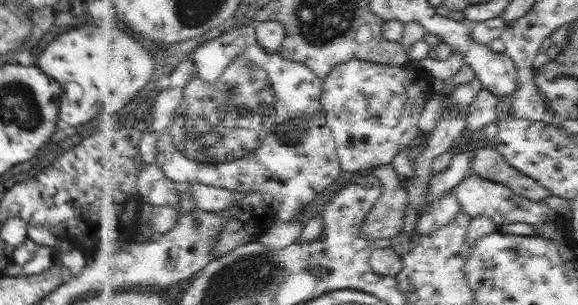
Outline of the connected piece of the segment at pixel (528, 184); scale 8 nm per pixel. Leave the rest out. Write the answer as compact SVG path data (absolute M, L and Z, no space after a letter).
M497 147L482 148L475 152L472 172L492 181L502 182L522 196L537 202L546 200L552 195L541 181L514 167Z

